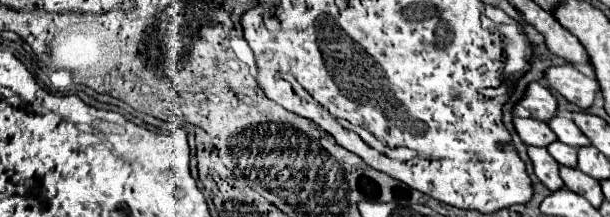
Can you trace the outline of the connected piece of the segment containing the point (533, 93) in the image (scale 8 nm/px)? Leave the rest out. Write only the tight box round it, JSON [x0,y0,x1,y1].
[515,82,557,122]

